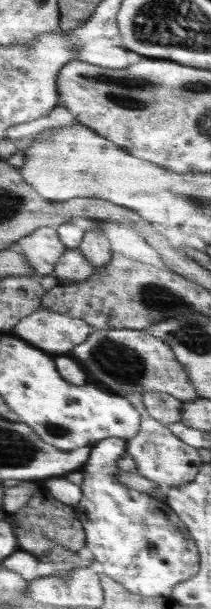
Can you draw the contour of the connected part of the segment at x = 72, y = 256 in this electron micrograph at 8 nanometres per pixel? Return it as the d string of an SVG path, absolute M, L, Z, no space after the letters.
M74 248L74 250L66 249L64 251L64 254L58 259L52 273L58 285L66 286L84 282L86 278L92 276L93 272L94 268L82 256L79 248Z

